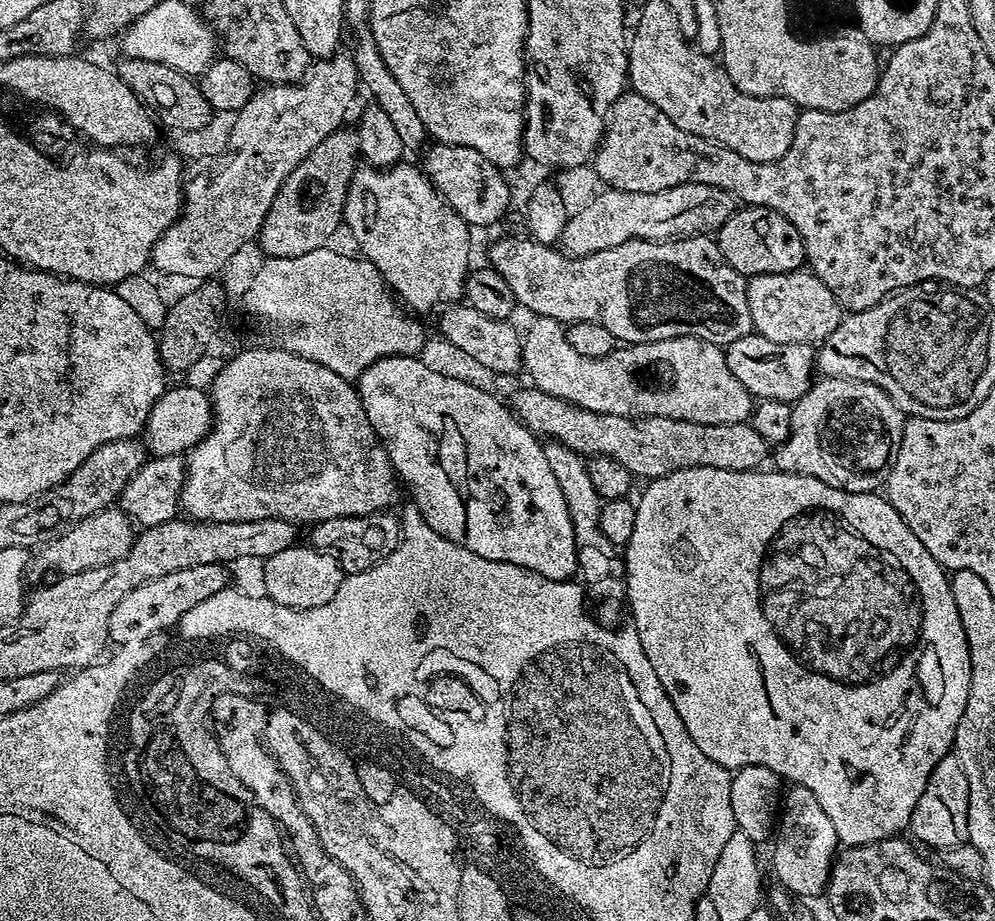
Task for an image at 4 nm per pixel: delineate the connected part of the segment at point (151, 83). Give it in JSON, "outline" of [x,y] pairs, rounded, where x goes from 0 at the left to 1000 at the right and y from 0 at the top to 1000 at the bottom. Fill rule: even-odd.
{"outline":[[[125,63],[122,66],[119,80],[123,89],[127,89],[137,105],[149,114],[164,138],[166,135],[181,143],[197,143],[215,129],[211,111],[207,111],[200,90],[194,84],[185,83],[171,72],[163,72],[163,67],[147,67],[141,63]]]}

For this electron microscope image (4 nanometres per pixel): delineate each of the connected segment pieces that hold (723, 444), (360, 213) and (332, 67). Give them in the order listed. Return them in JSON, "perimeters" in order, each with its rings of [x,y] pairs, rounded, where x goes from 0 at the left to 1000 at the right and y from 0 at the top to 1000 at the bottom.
{"perimeters":[[[[538,419],[523,421],[513,433],[513,442],[520,456],[539,471],[540,474],[560,478],[565,480],[573,490],[584,497],[596,495],[608,495],[615,497],[617,502],[625,502],[629,510],[636,518],[647,517],[648,522],[659,521],[662,517],[673,515],[677,510],[686,508],[701,508],[702,506],[714,506],[722,510],[738,510],[739,512],[755,512],[763,509],[768,498],[773,498],[774,484],[758,467],[755,458],[747,460],[703,460],[702,458],[689,458],[678,456],[668,452],[649,452],[635,455],[621,450],[601,450],[597,445],[585,445],[576,439],[570,439],[565,432],[557,432],[557,428],[549,428],[547,423],[541,423]]],[[[403,176],[392,182],[359,181],[354,190],[354,203],[348,211],[345,242],[354,251],[359,267],[366,273],[363,274],[365,281],[377,289],[387,309],[403,327],[406,325],[405,329],[411,336],[414,333],[415,340],[457,331],[465,322],[466,305],[472,294],[470,277],[474,274],[474,265],[470,262],[472,245],[452,225],[442,212],[441,204],[419,179],[417,182],[414,178]]],[[[335,59],[329,63],[311,68],[306,86],[296,91],[269,91],[254,99],[251,111],[236,123],[233,140],[229,143],[229,153],[225,161],[213,165],[210,169],[201,169],[193,179],[188,179],[185,192],[185,220],[181,235],[159,258],[153,268],[152,290],[166,295],[169,300],[182,300],[189,306],[204,306],[220,301],[221,294],[230,290],[233,282],[249,261],[256,262],[261,248],[269,235],[271,224],[279,211],[286,193],[303,178],[333,143],[347,134],[350,121],[358,109],[360,84],[357,67],[353,60]]]]}

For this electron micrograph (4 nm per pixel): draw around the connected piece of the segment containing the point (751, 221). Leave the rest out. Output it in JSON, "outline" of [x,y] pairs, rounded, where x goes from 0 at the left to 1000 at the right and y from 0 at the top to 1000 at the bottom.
{"outline":[[[755,224],[741,225],[736,236],[722,249],[722,264],[732,288],[749,302],[798,294],[809,286],[808,264],[802,250],[798,250],[796,242],[786,232],[782,232],[782,228]]]}

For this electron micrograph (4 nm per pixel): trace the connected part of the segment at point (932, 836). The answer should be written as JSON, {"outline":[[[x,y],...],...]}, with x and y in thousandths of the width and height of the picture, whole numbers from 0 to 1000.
{"outline":[[[959,819],[948,821],[943,832],[939,832],[931,858],[927,858],[927,866],[923,866],[923,875],[919,875],[915,903],[933,921],[962,921],[973,912],[974,879],[975,849],[971,849],[971,836],[967,836],[967,827]]]}

